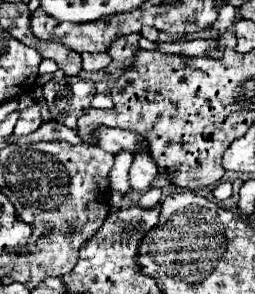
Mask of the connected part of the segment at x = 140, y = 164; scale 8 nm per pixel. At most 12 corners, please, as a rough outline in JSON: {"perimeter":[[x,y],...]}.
{"perimeter":[[145,151],[135,153],[131,187],[145,191],[157,177],[157,167]]}

